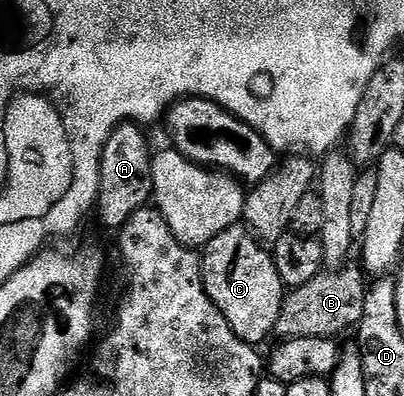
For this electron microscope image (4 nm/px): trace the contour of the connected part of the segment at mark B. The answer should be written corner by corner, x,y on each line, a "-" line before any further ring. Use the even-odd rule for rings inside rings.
336,266
321,271
300,288
291,289
284,297
274,329
277,337
284,340
298,338
339,337
339,332
355,329
362,318
366,276
359,267

